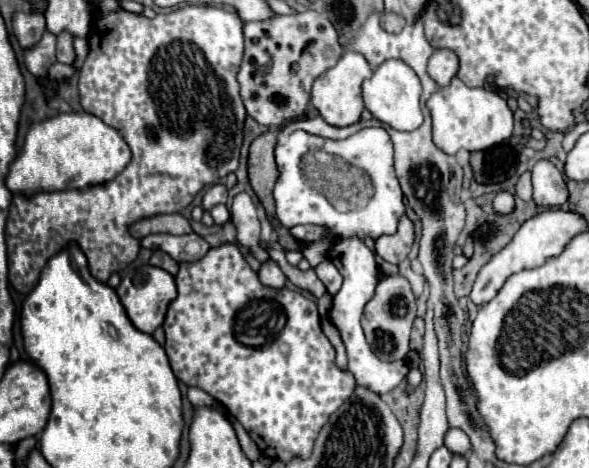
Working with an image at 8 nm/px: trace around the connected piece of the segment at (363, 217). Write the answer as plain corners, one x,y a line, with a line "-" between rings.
364,128
348,136
346,140
328,140
298,130
290,134
284,144
276,146
276,164
280,170
280,178
274,188
276,216
286,228
294,228
298,224
318,224
328,228
334,236
340,238
368,236
372,240
384,234
388,236
396,234
398,218
404,216
406,206
404,206
404,194
394,174
392,142
384,128

